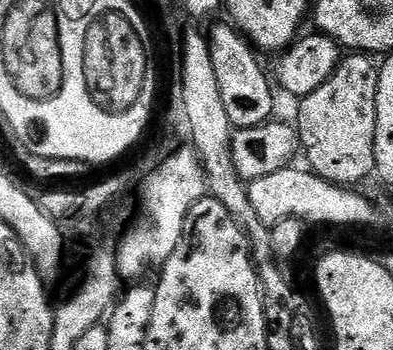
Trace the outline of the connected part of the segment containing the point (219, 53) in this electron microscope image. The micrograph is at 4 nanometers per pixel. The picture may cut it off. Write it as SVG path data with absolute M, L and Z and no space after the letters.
M214 20L212 22L214 25L207 29L211 64L215 67L215 79L219 82L219 96L223 98L227 119L232 123L234 130L260 127L274 116L274 86L271 84L270 74L269 77L265 74L265 69L257 58L258 50L254 48L249 38L242 34L232 20L224 20Z

